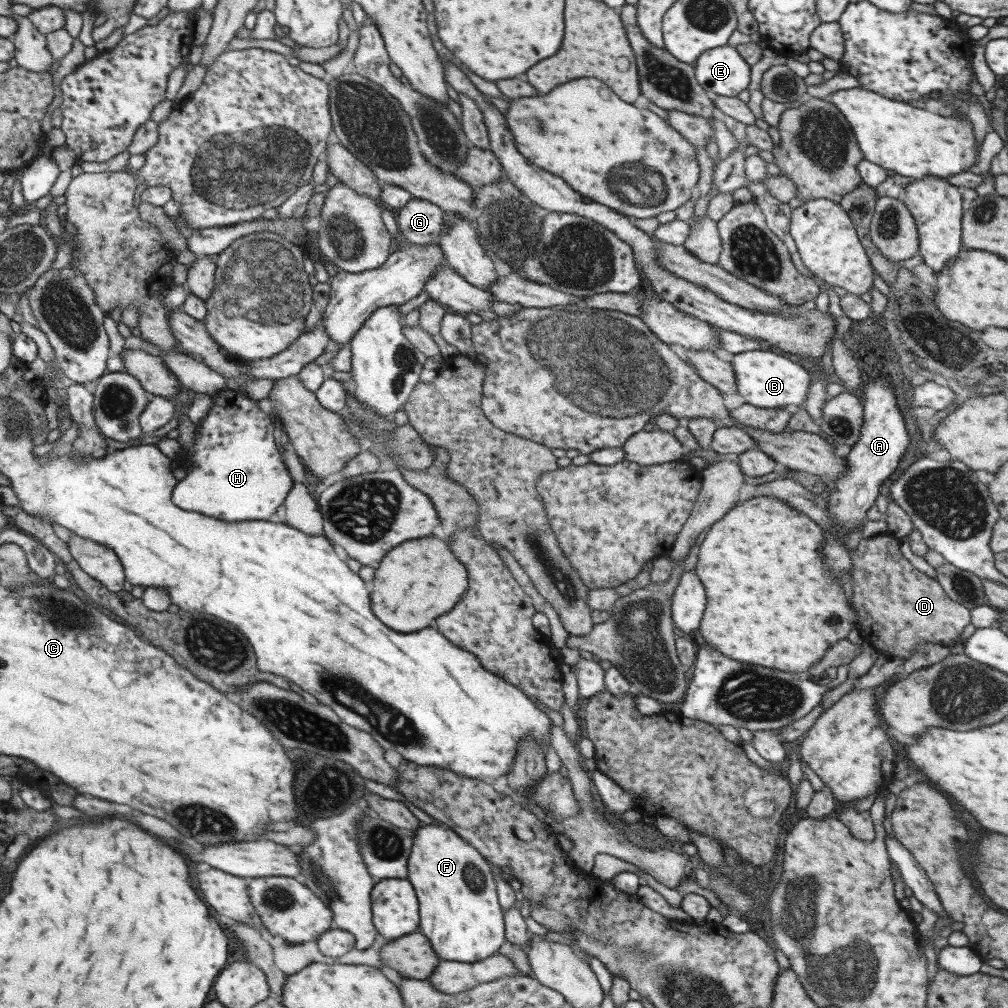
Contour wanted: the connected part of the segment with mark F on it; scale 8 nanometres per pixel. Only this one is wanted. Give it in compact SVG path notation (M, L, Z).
M439 824L421 825L415 834L407 857L407 880L418 902L418 931L427 938L439 961L477 962L493 956L505 942L502 908L496 897L496 885L489 864L481 854L463 842L453 830Z

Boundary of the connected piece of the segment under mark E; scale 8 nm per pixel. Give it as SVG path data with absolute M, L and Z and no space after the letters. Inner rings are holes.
M730 45L702 52L692 66L702 89L719 96L736 97L750 81L750 65Z

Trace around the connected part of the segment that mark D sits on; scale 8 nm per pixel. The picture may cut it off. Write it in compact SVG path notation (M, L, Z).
M889 534L861 539L857 548L851 551L851 576L853 576L853 600L849 602L856 612L856 626L860 637L874 650L888 658L906 659L916 644L922 642L950 645L961 640L960 634L970 623L967 608L953 602L943 592L941 585L933 578L914 568L899 551L900 540Z

